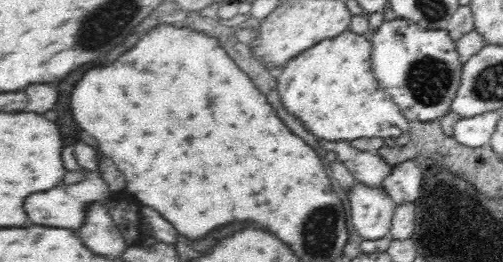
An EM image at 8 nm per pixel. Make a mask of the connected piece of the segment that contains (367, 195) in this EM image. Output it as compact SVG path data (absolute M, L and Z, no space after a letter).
M356 181L347 190L349 207L351 207L351 219L354 228L363 239L371 241L389 236L391 233L392 217L398 205L388 190L381 184L369 184Z

